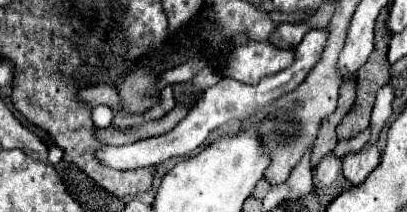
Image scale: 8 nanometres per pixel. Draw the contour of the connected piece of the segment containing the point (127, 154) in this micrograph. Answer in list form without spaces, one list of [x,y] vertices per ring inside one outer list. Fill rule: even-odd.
[[[329,25],[321,27],[321,29],[309,29],[303,37],[303,41],[297,45],[297,55],[291,67],[263,77],[257,85],[243,85],[235,79],[223,77],[217,85],[209,87],[203,93],[203,99],[199,103],[195,103],[195,107],[191,107],[191,111],[177,123],[175,129],[171,129],[169,133],[157,135],[157,137],[147,137],[141,141],[135,141],[131,145],[121,145],[121,147],[111,147],[111,145],[103,145],[95,151],[95,157],[101,165],[111,167],[111,169],[139,169],[139,167],[151,167],[157,165],[169,157],[177,157],[177,155],[191,155],[195,149],[199,149],[199,145],[207,139],[207,135],[217,129],[219,125],[227,123],[227,121],[243,121],[247,119],[255,109],[265,107],[269,103],[273,103],[275,99],[283,97],[285,93],[293,91],[297,85],[303,83],[303,79],[307,77],[307,73],[313,69],[313,65],[317,65],[317,61],[321,59],[323,47],[325,47],[325,37],[329,33],[325,33],[325,29],[329,29]]]

